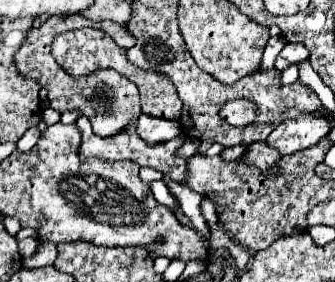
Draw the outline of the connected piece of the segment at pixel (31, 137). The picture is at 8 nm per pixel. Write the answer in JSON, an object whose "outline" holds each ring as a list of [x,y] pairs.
{"outline":[[[31,128],[31,130],[27,130],[27,132],[23,134],[23,138],[17,142],[17,150],[21,150],[21,152],[29,152],[29,150],[37,144],[39,136],[41,136],[41,130],[39,130],[39,128]]]}

